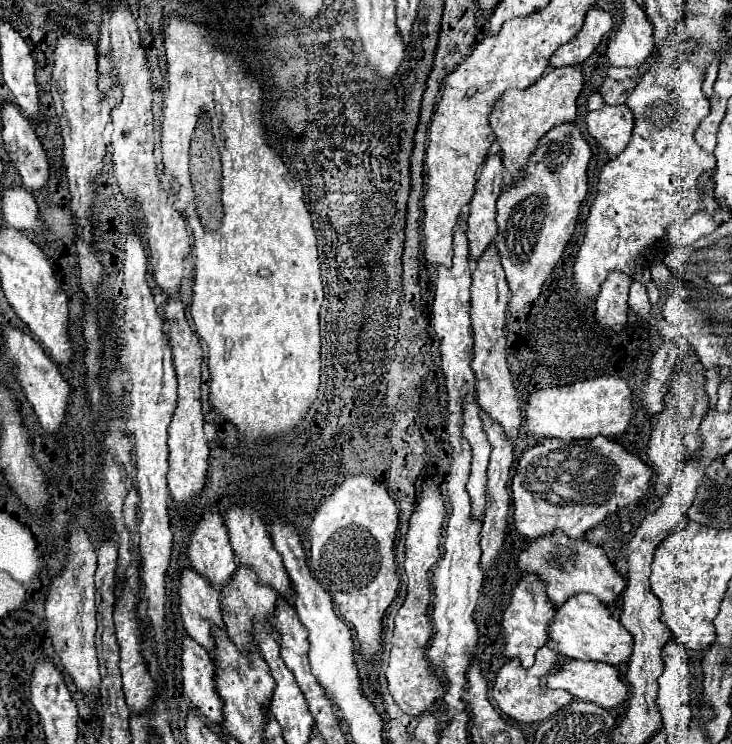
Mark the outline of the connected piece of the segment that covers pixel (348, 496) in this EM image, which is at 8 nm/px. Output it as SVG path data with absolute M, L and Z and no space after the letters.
M352 475L350 483L340 485L318 509L310 529L310 569L318 583L322 587L328 587L338 613L346 623L350 623L356 631L356 637L360 641L360 653L366 661L374 657L374 653L380 649L380 631L382 631L382 615L388 609L388 605L396 597L396 589L400 583L400 577L396 573L394 563L394 537L398 527L398 507L388 495L386 487L368 475Z

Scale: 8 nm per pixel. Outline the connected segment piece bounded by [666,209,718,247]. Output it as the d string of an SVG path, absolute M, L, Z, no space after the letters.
M698 209L690 219L686 219L680 225L668 225L666 235L668 235L668 243L670 247L684 247L684 245L692 245L696 243L700 237L706 237L710 233L716 231L716 223L714 219L708 219L708 213L704 209Z

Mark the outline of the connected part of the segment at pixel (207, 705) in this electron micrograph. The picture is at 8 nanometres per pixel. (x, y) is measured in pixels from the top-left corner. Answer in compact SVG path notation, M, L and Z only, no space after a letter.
M184 637L182 643L184 643L184 653L182 653L184 693L190 697L200 715L204 715L216 725L222 725L224 701L214 685L216 663L212 655L190 637Z

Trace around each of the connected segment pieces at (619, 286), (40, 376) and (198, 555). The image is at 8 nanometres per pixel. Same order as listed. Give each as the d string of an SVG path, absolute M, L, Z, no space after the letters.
M612 271L606 281L600 285L600 293L596 297L596 319L614 331L620 331L626 323L628 313L628 291L632 285L632 277L622 271Z
M6 329L2 353L16 363L18 381L20 381L28 401L32 403L34 413L38 415L38 421L40 421L42 429L46 433L58 433L60 425L64 423L68 401L70 401L70 385L64 379L64 375L60 373L58 365L42 351L42 347L30 335L24 335L18 329Z
M206 513L190 537L190 563L218 591L228 587L236 569L236 555L230 545L222 515Z

